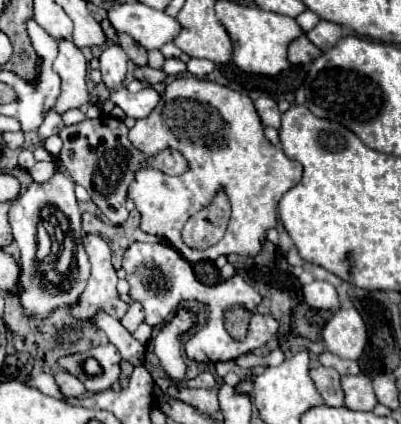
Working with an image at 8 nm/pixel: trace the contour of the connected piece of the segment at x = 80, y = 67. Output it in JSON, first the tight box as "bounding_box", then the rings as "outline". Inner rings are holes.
{"bounding_box":[54,39,90,113],"outline":[[[70,39],[58,41],[58,57],[54,61],[54,71],[62,79],[62,93],[54,107],[58,113],[64,113],[68,109],[78,109],[90,103],[90,95],[86,89],[88,61]]]}

